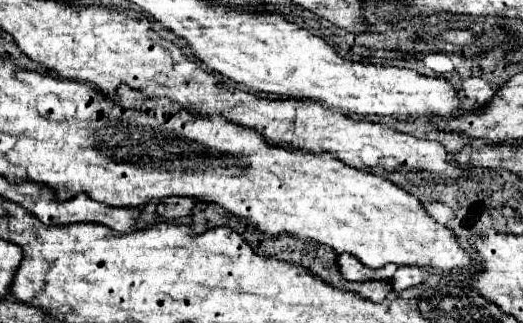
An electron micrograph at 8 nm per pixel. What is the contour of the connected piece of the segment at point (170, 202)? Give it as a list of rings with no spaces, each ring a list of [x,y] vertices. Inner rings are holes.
[[[168,197],[166,201],[160,201],[156,207],[156,213],[166,219],[176,219],[176,217],[186,217],[192,209],[192,199],[190,197]]]

